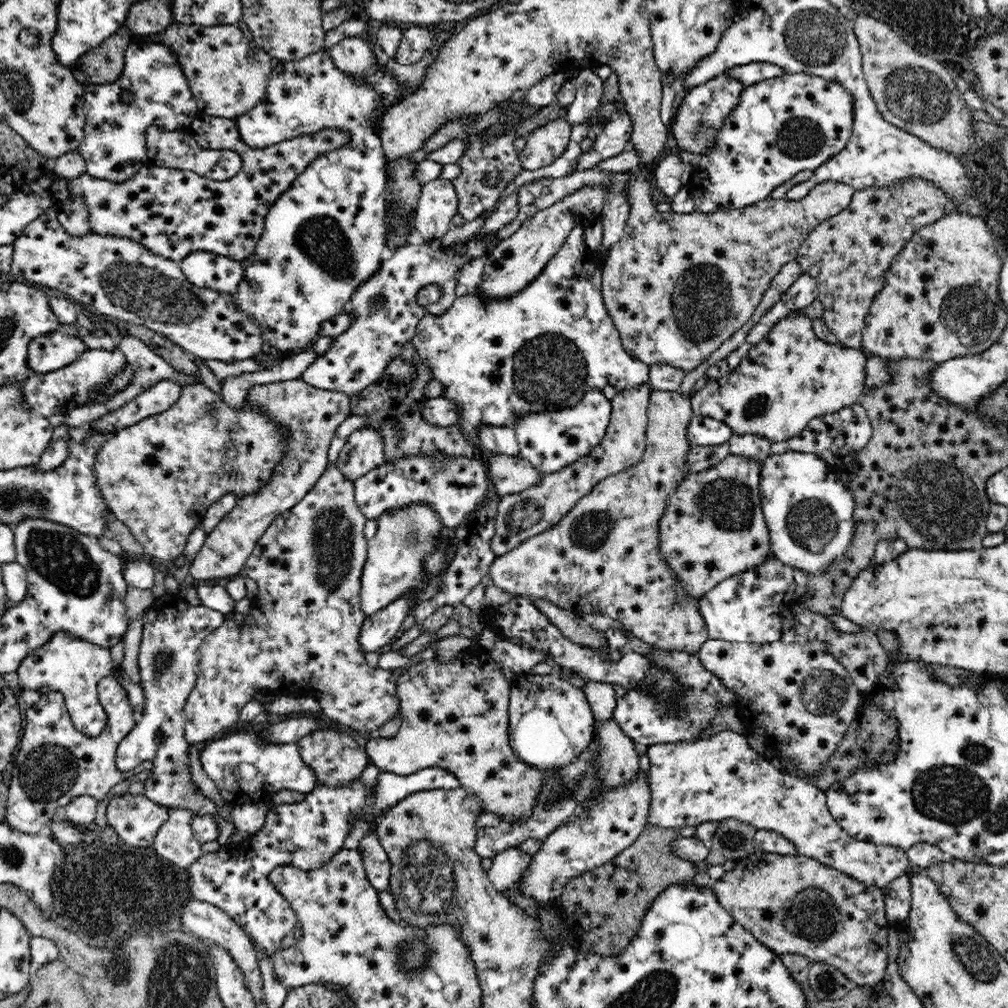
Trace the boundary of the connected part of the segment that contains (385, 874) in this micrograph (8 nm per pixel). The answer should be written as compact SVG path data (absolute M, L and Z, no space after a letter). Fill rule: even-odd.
M370 830L359 843L363 865L370 884L377 891L386 891L389 887L391 862L387 852L379 842L374 830Z

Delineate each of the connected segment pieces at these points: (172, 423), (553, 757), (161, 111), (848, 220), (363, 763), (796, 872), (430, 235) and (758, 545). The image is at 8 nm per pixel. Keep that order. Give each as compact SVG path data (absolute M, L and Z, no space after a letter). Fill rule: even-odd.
M200 382L192 386L183 387L183 391L176 404L173 404L164 412L148 416L144 420L140 420L138 424L124 427L116 431L112 438L108 438L102 444L100 450L96 452L96 458L94 458L94 475L96 475L98 489L100 489L100 493L102 493L102 497L104 497L104 501L106 501L110 512L130 529L136 540L144 547L145 555L159 562L175 562L182 555L182 552L184 552L186 540L188 540L188 536L190 536L192 530L198 524L201 524L206 511L218 498L222 498L224 494L230 494L230 492L238 497L258 492L262 486L268 484L268 480L270 480L270 476L274 472L274 466L280 464L280 460L282 460L284 454L286 454L286 443L284 443L284 435L282 435L278 423L274 423L265 412L253 408L247 402L244 402L239 410L230 409L222 398L213 394Z
M515 674L510 682L509 743L528 766L559 769L589 747L595 736L595 718L585 692L558 675Z
M133 39L125 50L125 65L118 80L100 86L84 85L84 105L86 114L85 138L78 152L84 157L85 172L94 178L109 181L124 181L138 174L146 163L146 130L159 127L168 131L185 132L201 113L194 101L191 89L178 57L166 45ZM122 92L131 92L133 102L128 105L122 101Z
M925 178L906 180L902 184L892 184L886 188L860 188L854 191L852 200L845 210L818 225L806 237L799 248L795 260L803 273L816 279L819 300L822 303L823 319L828 328L836 335L838 343L848 348L860 349L869 306L877 292L882 290L885 274L889 271L894 257L902 250L905 242L922 227L933 224L948 214L956 212L949 196L933 182Z
M336 730L311 732L297 742L302 761L314 771L316 785L349 785L354 779L363 776L363 770L370 766L369 756L358 745L355 737Z
M758 848L752 854L738 859L734 868L731 871L726 871L722 878L711 882L712 891L718 901L726 911L728 911L732 918L741 924L746 930L749 930L764 946L767 946L772 952L781 954L797 954L807 956L812 963L826 963L834 968L841 970L850 980L853 980L857 985L874 987L878 982L884 979L888 962L888 929L893 925L887 918L884 910L884 889L876 887L868 887L866 883L862 883L840 871L822 865L818 860L802 856L800 854L790 856L782 856L781 854L774 854L763 851Z
M436 177L422 186L421 195L414 210L415 230L426 243L438 242L452 228L452 217L458 213L459 200L450 180Z
M730 453L722 462L706 470L686 475L668 495L664 514L657 524L658 546L664 561L668 562L674 577L682 585L686 597L699 601L730 576L758 568L762 561L768 560L773 553L761 509L759 482L762 463L750 457Z

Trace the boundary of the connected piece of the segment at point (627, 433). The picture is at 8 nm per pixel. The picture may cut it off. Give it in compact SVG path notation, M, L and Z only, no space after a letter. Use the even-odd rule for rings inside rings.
M642 384L638 388L617 391L611 400L611 416L606 436L596 448L591 449L588 456L566 465L566 468L561 468L558 472L543 474L538 484L518 494L501 497L494 517L495 535L490 539L491 549L496 557L506 555L526 539L553 527L601 480L625 471L642 460L646 448L647 408L651 390L650 384Z

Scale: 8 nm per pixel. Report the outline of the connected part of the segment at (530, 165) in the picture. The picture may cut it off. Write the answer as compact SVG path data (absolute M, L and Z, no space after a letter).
M557 119L530 133L526 147L519 153L522 169L536 170L556 162L568 146L572 128L566 119Z

